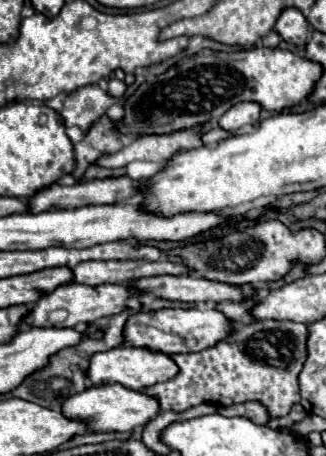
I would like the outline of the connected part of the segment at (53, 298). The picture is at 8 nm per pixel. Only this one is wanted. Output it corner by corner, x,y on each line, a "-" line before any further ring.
63,284
63,286
57,286
53,292
41,296
37,300
37,304
23,316
23,324
29,324
29,326
51,326
51,322
47,320
47,314
51,310
57,310
57,308
63,308
67,310
67,318
65,322
61,322
61,328
73,328
77,324
93,324
97,322
99,318
105,318
105,316
113,316
113,314
119,314
125,310
125,302
129,296
139,296
139,292
131,292
131,288
127,288
125,284
101,284
101,286
85,286
85,284

